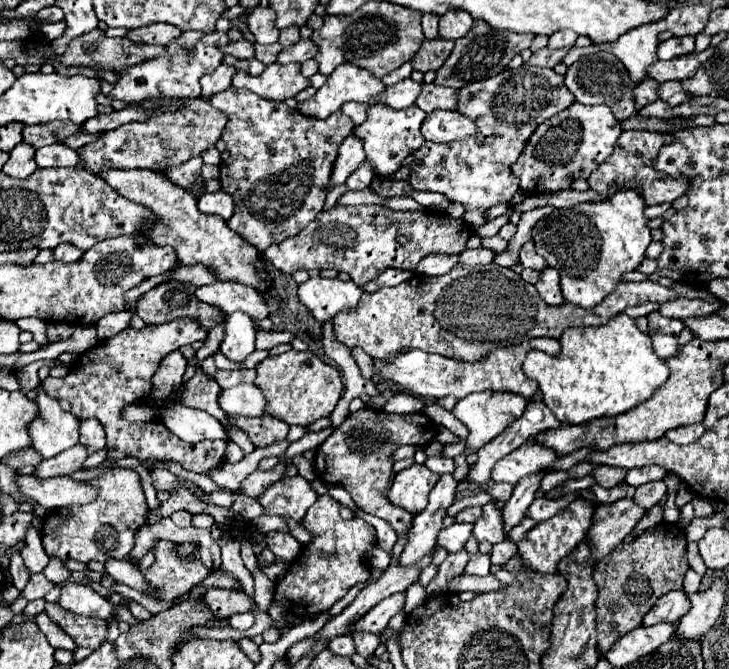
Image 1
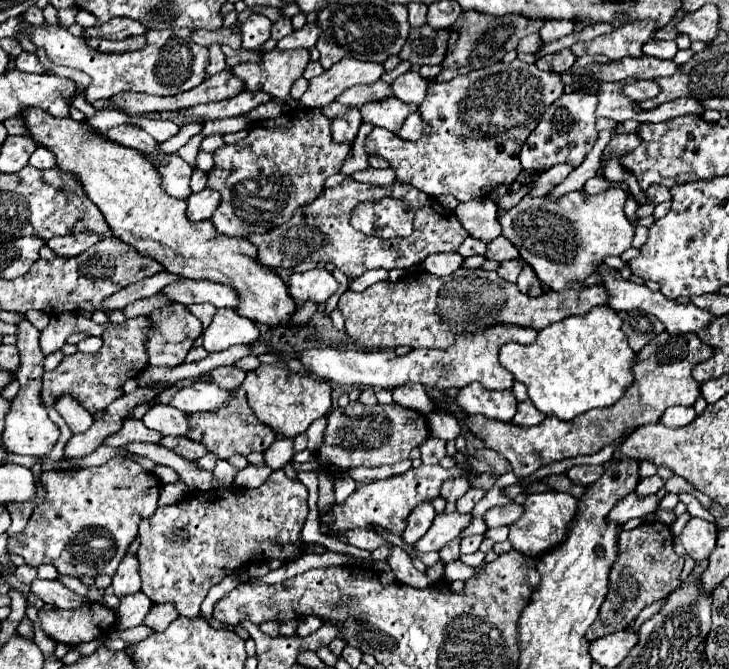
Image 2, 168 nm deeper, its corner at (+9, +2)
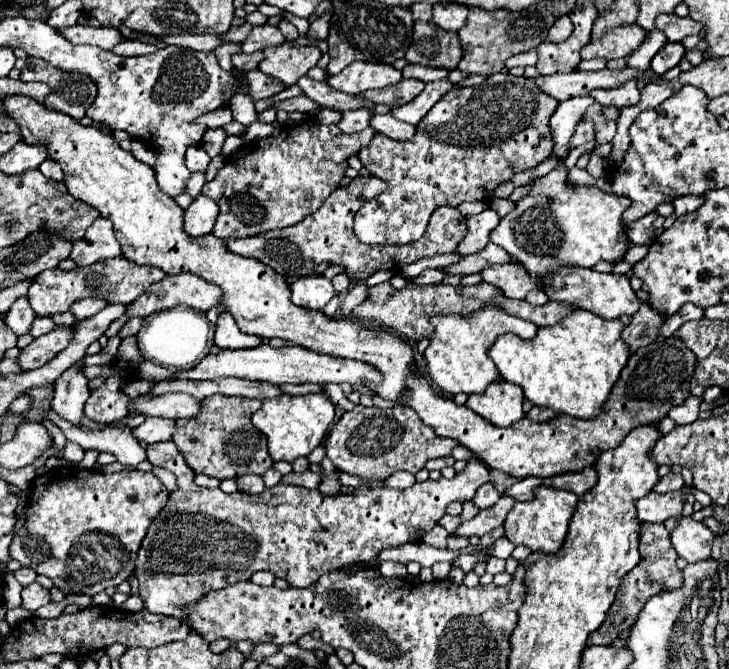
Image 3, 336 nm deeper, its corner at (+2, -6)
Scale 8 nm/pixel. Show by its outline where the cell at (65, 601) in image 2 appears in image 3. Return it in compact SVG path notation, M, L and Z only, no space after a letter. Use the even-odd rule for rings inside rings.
M33 582L33 584L29 584L29 586L25 586L23 588L23 592L21 592L21 598L23 598L23 608L25 610L29 610L29 612L35 612L37 608L41 608L41 606L45 606L45 604L51 604L51 594L49 594L49 590L45 590L41 584L37 584L37 582Z

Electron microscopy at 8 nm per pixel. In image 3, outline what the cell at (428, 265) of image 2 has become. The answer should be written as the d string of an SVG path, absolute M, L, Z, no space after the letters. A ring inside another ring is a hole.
M427 268L413 282L415 284L439 284L439 282L443 282L445 276L447 276L447 272L443 268Z

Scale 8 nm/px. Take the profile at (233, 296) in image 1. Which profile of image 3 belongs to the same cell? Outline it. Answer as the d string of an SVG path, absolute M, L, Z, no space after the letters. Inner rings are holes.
M195 274L165 276L163 282L152 284L147 290L147 294L141 294L133 304L129 304L127 312L131 312L131 314L126 313L122 318L114 321L105 332L105 336L110 338L111 336L117 335L126 320L131 318L131 316L149 316L151 312L169 310L169 308L175 308L175 306L179 306L179 304L189 306L189 308L193 308L193 310L201 310L201 312L207 312L207 310L211 310L211 308L223 310L221 296L223 296L223 292L221 292L219 286L215 286L215 284L211 284L211 282L203 282L203 278L199 278L199 276L195 276Z

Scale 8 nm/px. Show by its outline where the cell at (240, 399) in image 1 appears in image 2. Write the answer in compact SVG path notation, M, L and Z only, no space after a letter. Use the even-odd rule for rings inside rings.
M192 382L186 388L180 388L170 404L176 406L178 410L184 410L186 414L194 414L194 412L202 412L202 410L214 410L222 404L226 404L230 400L230 392L218 388L216 384L210 382Z

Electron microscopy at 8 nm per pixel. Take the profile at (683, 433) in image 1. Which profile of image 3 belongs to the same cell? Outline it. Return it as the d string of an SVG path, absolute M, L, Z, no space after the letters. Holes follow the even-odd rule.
M691 396L691 398L687 398L687 402L683 406L671 408L669 410L669 418L673 418L677 426L691 424L691 422L695 422L699 418L699 404L701 404L701 398Z

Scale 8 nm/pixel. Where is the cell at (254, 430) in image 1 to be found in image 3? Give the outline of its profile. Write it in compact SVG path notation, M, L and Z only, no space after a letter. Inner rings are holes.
M205 398L199 416L177 420L177 432L171 440L177 444L193 472L209 474L219 480L239 478L241 474L265 474L265 470L273 466L273 458L267 450L267 436L249 422L249 416L259 408L259 404L259 400L251 398Z

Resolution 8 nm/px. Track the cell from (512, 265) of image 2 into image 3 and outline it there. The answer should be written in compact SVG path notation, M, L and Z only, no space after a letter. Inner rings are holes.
M509 262L507 266L489 266L483 272L483 280L505 290L509 298L525 298L533 288L543 288L543 282L527 276L525 268L519 262Z

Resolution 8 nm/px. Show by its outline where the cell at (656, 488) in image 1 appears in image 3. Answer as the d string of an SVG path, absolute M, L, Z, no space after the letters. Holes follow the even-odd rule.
M669 472L667 476L659 478L659 482L655 484L653 492L657 492L657 494L665 494L665 492L671 492L671 490L681 490L681 488L683 488L683 478L681 478L681 474L673 474L673 472Z

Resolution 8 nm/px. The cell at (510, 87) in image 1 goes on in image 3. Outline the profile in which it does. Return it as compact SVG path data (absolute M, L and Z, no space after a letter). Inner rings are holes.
M499 72L489 76L481 86L463 86L445 94L419 122L417 134L411 142L391 140L385 134L375 134L369 146L359 152L359 158L373 176L391 184L389 192L379 194L359 208L355 214L355 234L365 244L411 244L425 234L429 216L435 208L447 204L457 206L465 200L489 200L491 190L501 182L511 180L523 170L531 170L541 164L553 148L549 118L557 110L559 102L545 94L533 78L513 76Z

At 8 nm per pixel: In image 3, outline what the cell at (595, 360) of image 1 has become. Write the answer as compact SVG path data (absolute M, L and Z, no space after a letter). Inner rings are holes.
M575 310L563 322L539 328L533 340L505 334L491 346L489 356L503 380L517 384L535 406L587 420L605 412L603 406L629 360L629 348L621 340L623 328L619 318L605 320L589 310Z

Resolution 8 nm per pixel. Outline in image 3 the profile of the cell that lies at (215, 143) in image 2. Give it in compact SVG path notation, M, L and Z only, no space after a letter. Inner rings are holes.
M227 136L223 146L221 155L224 157L231 157L236 154L244 146L243 140L240 136Z

